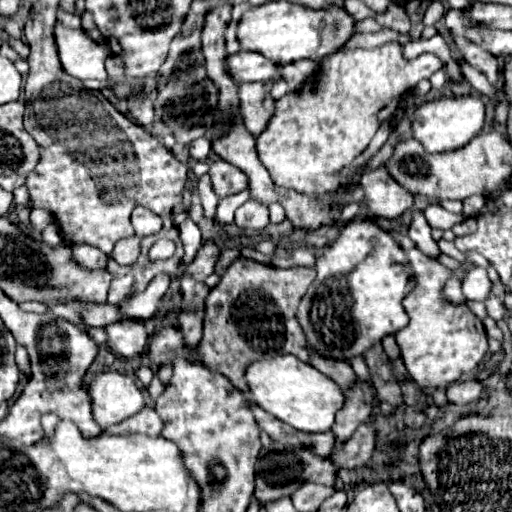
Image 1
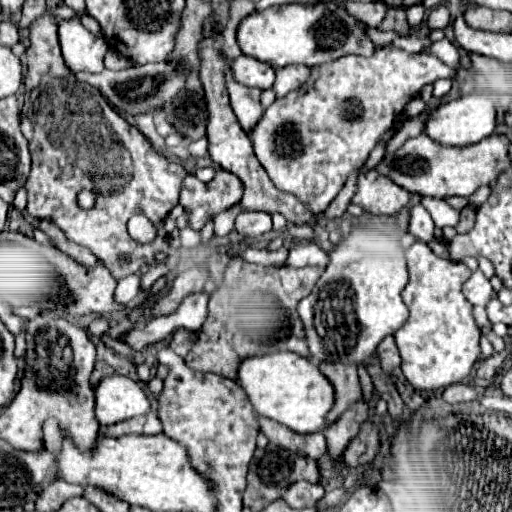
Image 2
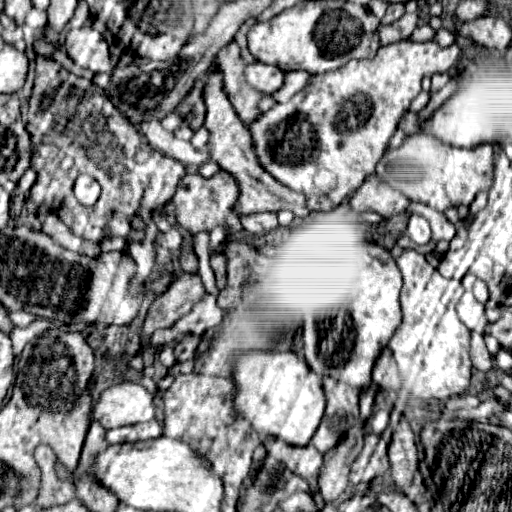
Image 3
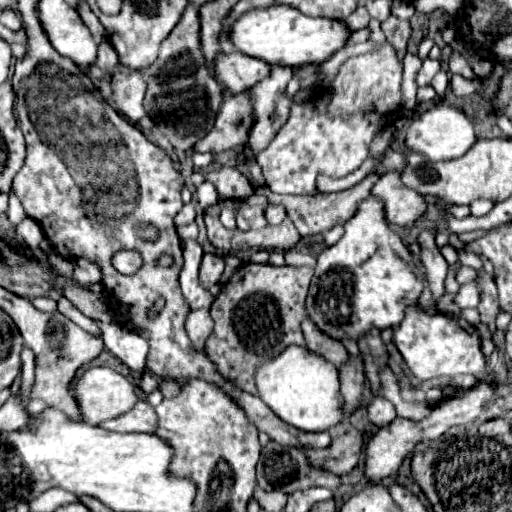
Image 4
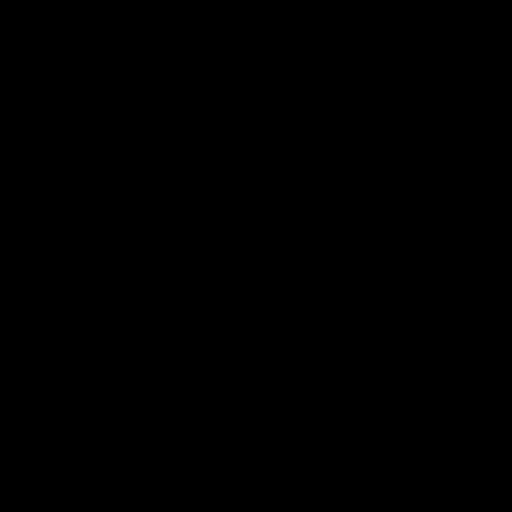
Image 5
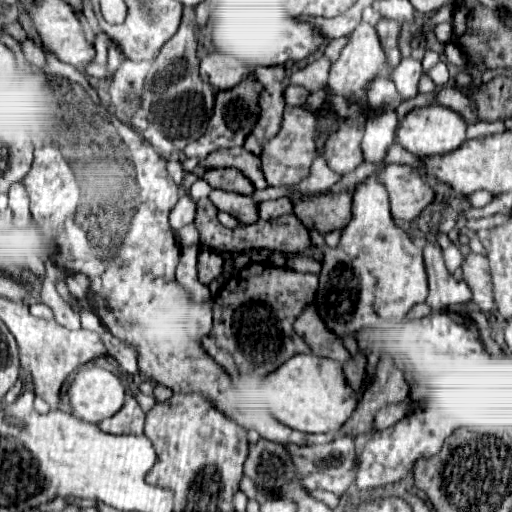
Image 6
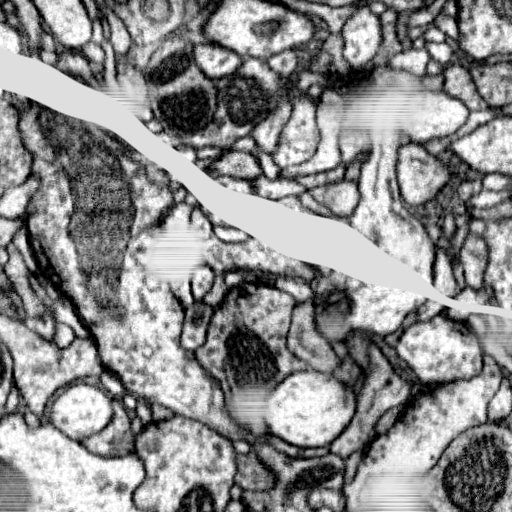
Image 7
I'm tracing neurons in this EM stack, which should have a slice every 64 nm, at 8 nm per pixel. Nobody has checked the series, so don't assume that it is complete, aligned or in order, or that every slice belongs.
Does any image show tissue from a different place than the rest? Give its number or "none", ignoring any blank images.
none

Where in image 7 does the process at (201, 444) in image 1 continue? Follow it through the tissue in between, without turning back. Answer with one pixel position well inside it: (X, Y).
(190, 467)

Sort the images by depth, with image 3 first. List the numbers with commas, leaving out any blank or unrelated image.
3, 2, 1, 4, 6, 7

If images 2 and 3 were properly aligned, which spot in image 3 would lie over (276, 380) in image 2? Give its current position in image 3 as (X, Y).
(277, 384)

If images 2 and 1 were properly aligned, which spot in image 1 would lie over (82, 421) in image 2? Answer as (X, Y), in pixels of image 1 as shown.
(86, 422)

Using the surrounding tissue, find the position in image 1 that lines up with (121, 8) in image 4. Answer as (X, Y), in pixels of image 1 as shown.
(128, 21)

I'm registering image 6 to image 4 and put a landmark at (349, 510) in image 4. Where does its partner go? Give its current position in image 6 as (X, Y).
(349, 510)

